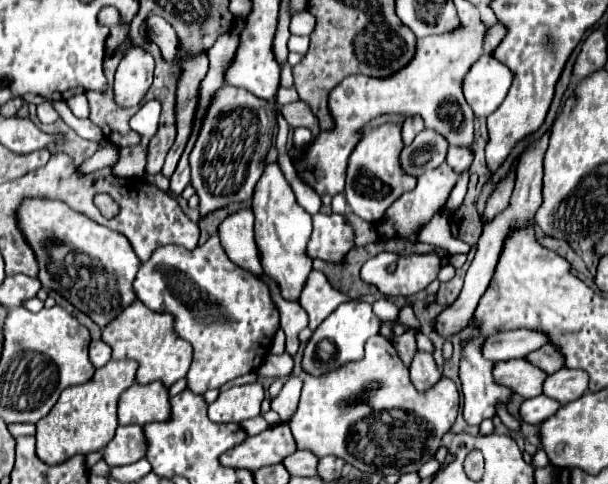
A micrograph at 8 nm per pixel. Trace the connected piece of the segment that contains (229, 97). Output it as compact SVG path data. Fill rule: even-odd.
M223 86L219 88L211 104L205 112L197 142L189 154L189 166L191 166L191 186L195 188L199 196L199 212L201 216L207 216L215 212L217 208L225 208L233 202L245 202L253 196L253 190L265 170L265 156L273 142L273 128L277 124L277 104L273 100L263 100L259 106L259 98L255 94L243 90L243 88L231 88Z

